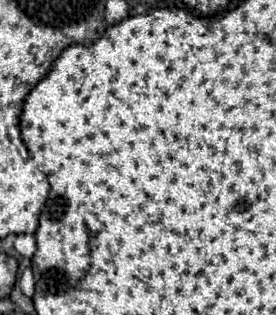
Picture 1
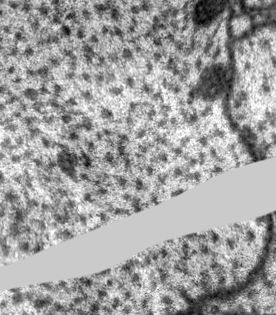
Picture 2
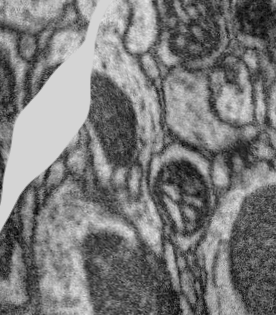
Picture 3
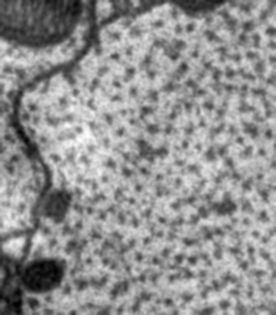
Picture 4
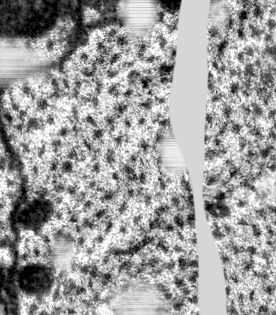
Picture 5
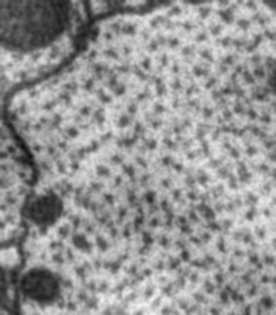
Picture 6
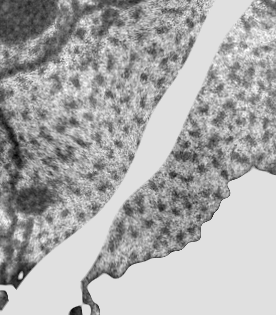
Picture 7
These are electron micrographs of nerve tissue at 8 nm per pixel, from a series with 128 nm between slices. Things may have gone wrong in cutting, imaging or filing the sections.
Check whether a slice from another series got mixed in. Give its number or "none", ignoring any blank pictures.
3

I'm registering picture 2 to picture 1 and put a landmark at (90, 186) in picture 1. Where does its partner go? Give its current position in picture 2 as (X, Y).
(178, 120)

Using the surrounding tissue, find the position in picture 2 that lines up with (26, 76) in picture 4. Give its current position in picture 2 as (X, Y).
(266, 275)

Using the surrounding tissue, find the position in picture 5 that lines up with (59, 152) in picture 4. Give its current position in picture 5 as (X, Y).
(44, 162)

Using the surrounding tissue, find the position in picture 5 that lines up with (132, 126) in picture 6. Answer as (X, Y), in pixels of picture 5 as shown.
(116, 124)

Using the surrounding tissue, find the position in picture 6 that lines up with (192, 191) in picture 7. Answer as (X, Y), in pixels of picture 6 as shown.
(176, 177)

